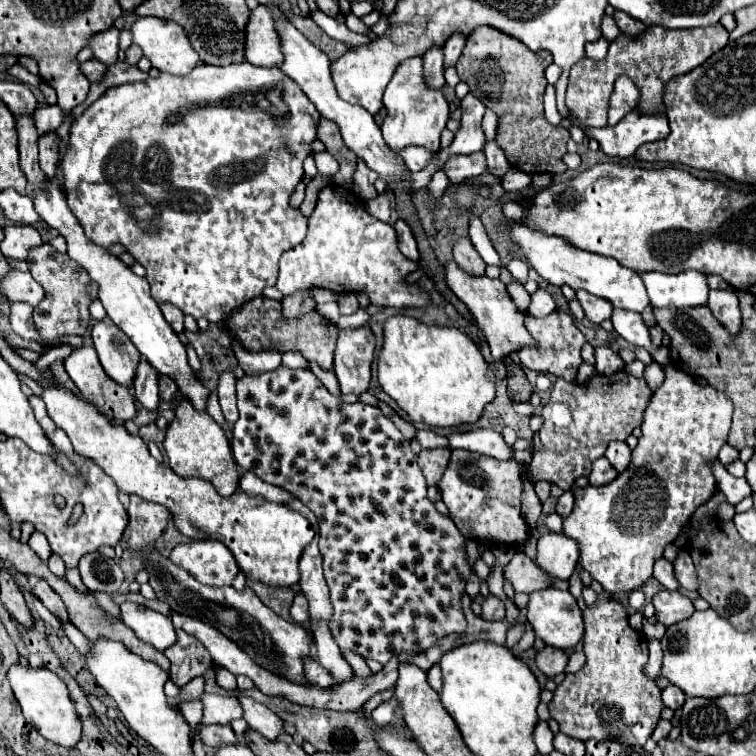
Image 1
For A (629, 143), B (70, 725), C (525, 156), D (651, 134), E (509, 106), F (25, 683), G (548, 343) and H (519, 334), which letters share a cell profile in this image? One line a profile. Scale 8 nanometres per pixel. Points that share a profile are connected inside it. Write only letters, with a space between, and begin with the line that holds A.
A D
B F
C E
G
H

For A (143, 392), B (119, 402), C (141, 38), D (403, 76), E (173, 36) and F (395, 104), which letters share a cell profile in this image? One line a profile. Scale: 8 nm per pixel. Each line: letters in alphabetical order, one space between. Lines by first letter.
A
B
C E
D F

